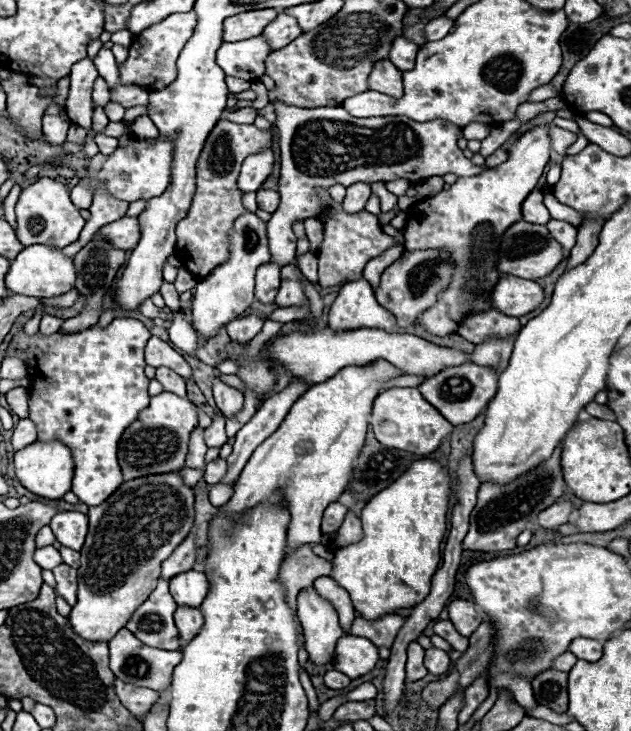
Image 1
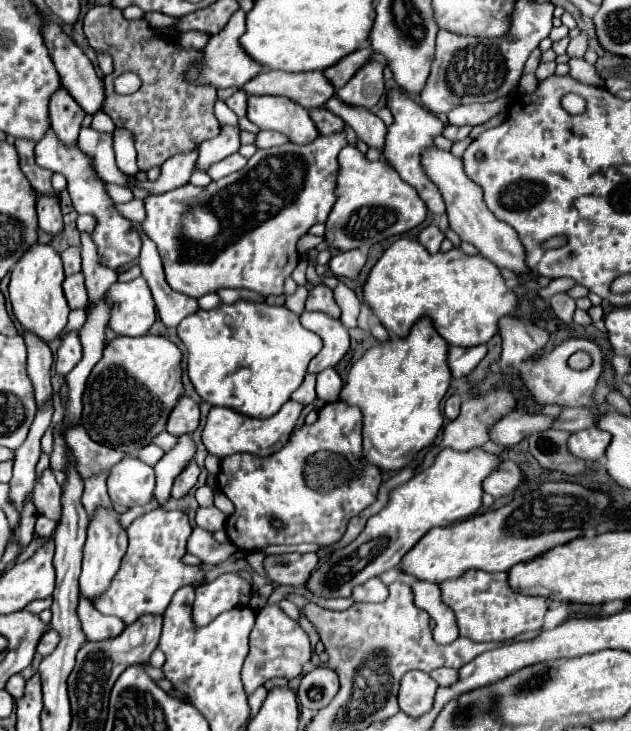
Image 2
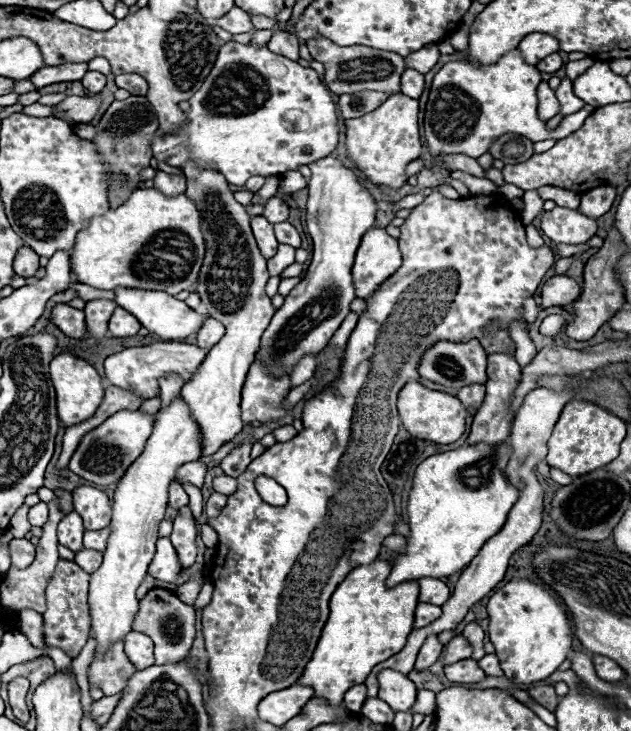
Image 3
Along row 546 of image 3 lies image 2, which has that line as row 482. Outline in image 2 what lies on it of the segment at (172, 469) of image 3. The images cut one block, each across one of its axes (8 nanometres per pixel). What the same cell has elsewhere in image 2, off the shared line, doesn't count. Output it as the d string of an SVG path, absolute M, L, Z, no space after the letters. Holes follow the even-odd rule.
M124 458L110 468L108 494L114 504L132 508L150 502L154 492L154 470L138 458Z

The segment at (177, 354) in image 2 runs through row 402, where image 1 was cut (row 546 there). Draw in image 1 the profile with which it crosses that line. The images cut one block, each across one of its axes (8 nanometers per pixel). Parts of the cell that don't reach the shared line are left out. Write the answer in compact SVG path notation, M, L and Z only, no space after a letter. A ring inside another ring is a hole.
M178 472L146 476L124 482L106 502L88 508L88 536L82 548L84 562L78 568L78 602L72 606L70 624L84 640L110 642L118 630L122 630L132 616L132 610L148 598L156 588L160 576L160 564L172 554L172 550L186 538L194 524L194 492L184 486Z

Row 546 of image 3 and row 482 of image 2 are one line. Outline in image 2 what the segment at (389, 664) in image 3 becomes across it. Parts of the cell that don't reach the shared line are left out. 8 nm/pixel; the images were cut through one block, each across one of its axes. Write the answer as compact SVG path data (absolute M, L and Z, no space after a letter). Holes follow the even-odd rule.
M504 460L492 474L482 482L482 490L494 498L510 494L522 482L522 472L512 460Z

